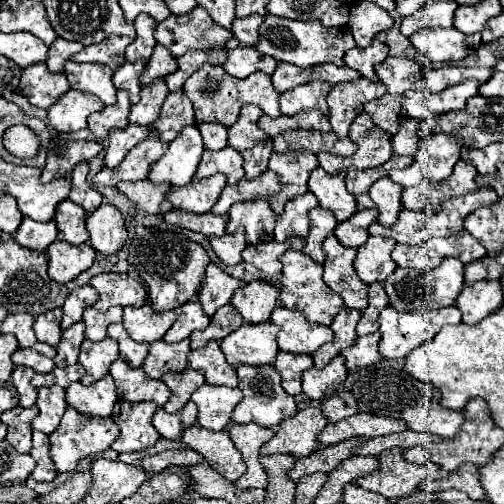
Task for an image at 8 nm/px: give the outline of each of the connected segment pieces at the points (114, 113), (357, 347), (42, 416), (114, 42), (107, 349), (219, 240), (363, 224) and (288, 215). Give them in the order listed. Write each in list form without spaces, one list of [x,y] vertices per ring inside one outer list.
[[[118,91],[116,105],[104,107],[98,113],[88,117],[88,129],[98,137],[106,139],[110,129],[124,129],[128,125],[128,111],[130,111],[130,97],[124,91]]]
[[[372,333],[372,335],[364,335],[358,337],[348,349],[342,349],[340,355],[346,361],[348,371],[356,371],[360,367],[368,367],[372,363],[378,363],[382,357],[378,353],[378,341],[380,341],[380,333]]]
[[[60,385],[40,387],[38,389],[38,407],[40,407],[40,413],[32,421],[32,429],[38,429],[38,431],[50,435],[52,431],[56,431],[64,411],[66,411],[64,389]]]
[[[106,37],[102,43],[88,45],[70,59],[76,63],[104,63],[110,65],[110,69],[116,69],[124,63],[124,49],[130,41],[130,37]]]
[[[110,337],[98,343],[84,339],[80,345],[80,359],[78,359],[80,365],[86,369],[86,375],[80,379],[82,385],[92,385],[94,381],[102,379],[108,373],[114,359],[118,359],[116,341],[112,341]]]
[[[238,229],[236,233],[226,233],[222,237],[212,237],[210,245],[214,253],[224,261],[224,265],[236,265],[242,261],[242,251],[246,247],[244,231]]]
[[[362,209],[362,211],[356,211],[348,221],[342,221],[336,225],[334,229],[334,235],[338,237],[338,241],[342,245],[348,245],[348,247],[354,247],[358,249],[360,245],[366,243],[368,239],[368,225],[372,225],[376,221],[376,209]]]
[[[310,191],[288,201],[288,205],[284,205],[284,213],[276,217],[274,239],[284,241],[286,237],[292,237],[292,235],[308,237],[308,227],[310,227],[308,209],[312,209],[314,205],[318,205],[318,199]]]

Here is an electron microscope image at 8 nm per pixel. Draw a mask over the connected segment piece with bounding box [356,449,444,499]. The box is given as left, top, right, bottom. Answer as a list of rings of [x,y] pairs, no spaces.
[[[388,449],[378,457],[378,469],[356,479],[356,485],[374,493],[380,493],[386,499],[396,499],[410,495],[412,489],[420,487],[424,479],[440,479],[444,471],[438,465],[426,467],[408,463],[402,457],[400,449]]]

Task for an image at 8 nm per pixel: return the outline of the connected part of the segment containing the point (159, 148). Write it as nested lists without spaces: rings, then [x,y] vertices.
[[[150,135],[146,141],[142,141],[140,145],[136,145],[136,149],[132,149],[128,153],[128,157],[116,169],[102,167],[102,171],[98,171],[92,177],[92,183],[94,185],[116,185],[120,181],[146,179],[152,161],[156,161],[158,157],[162,157],[162,153],[166,149],[168,149],[166,143],[162,143],[158,137]]]

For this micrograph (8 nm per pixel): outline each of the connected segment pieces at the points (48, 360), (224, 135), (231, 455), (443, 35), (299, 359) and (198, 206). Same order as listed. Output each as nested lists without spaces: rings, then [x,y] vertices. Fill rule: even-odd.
[[[36,343],[34,347],[18,349],[12,355],[12,363],[30,367],[36,373],[48,373],[48,371],[54,369],[54,355],[56,355],[54,347],[50,347],[46,343]]]
[[[204,121],[204,123],[198,123],[196,127],[202,133],[206,149],[218,151],[218,149],[224,149],[228,145],[228,129],[224,125],[220,125],[220,123],[206,123]]]
[[[192,425],[190,429],[182,431],[182,441],[190,449],[200,453],[206,463],[228,481],[236,481],[246,471],[242,455],[240,451],[236,451],[232,439],[228,437],[228,431],[210,431]]]
[[[456,27],[450,29],[420,29],[410,37],[412,45],[432,63],[460,61],[480,47],[480,33],[464,35]]]
[[[278,351],[274,361],[274,367],[282,375],[282,387],[290,395],[298,395],[302,391],[300,389],[302,371],[310,369],[312,365],[314,365],[312,357],[304,357],[300,353],[284,353],[284,351]]]
[[[216,173],[212,177],[206,177],[204,181],[190,181],[190,185],[184,185],[180,189],[168,191],[168,201],[176,209],[186,209],[192,213],[208,213],[212,205],[218,201],[220,191],[226,185],[226,177],[222,173]]]

